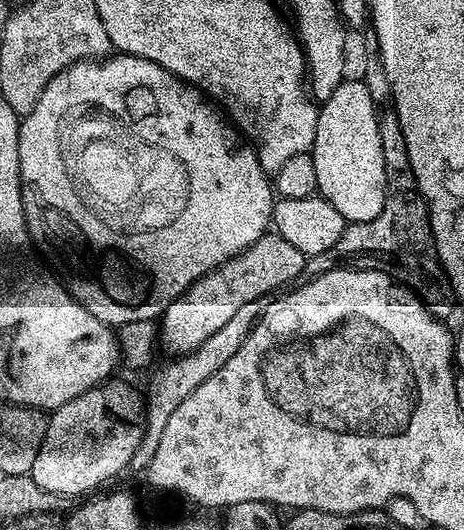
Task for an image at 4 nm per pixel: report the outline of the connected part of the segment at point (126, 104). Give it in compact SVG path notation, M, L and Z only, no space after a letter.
M114 53L97 61L79 61L65 67L48 83L44 93L40 93L40 101L36 101L32 110L21 116L18 148L22 204L31 240L39 248L47 247L50 251L66 255L67 261L78 267L68 278L70 295L80 305L84 305L92 317L115 329L128 321L157 320L166 312L168 305L181 297L197 279L215 271L248 249L261 235L267 234L274 218L276 192L271 176L260 165L258 152L243 138L233 122L224 118L221 110L211 106L203 92L144 57Z

